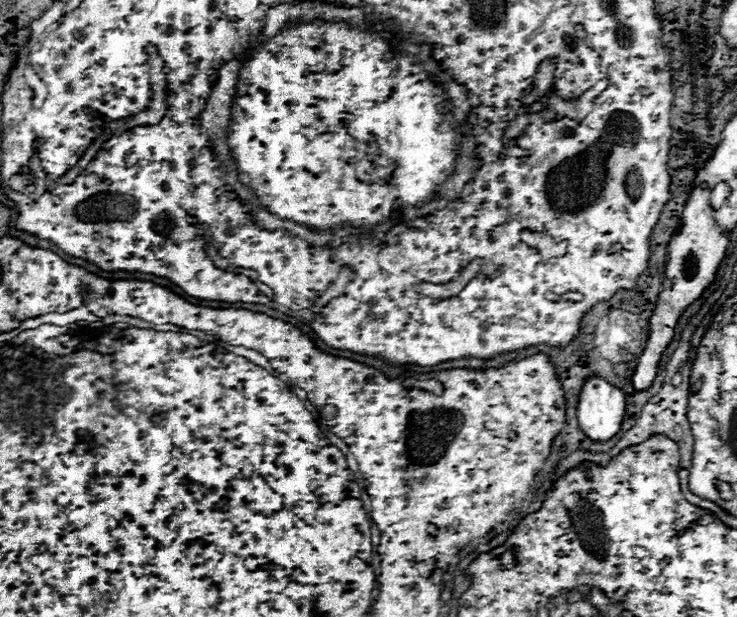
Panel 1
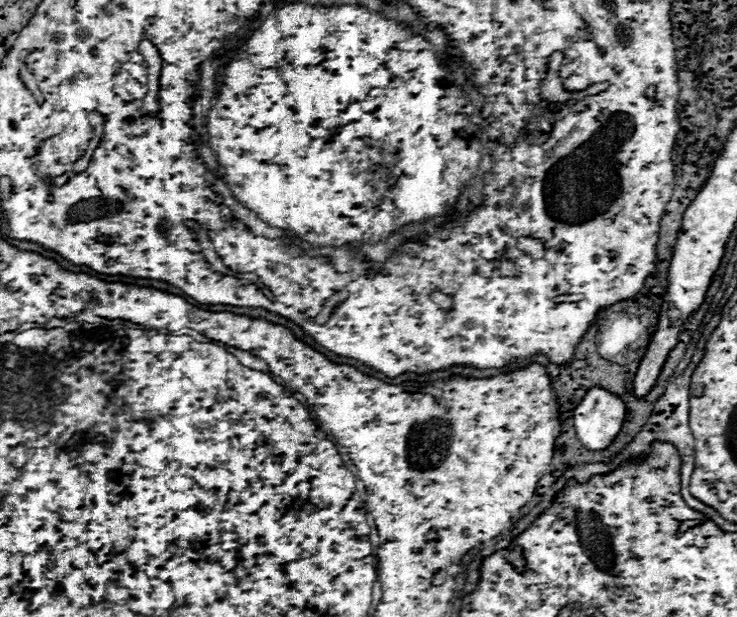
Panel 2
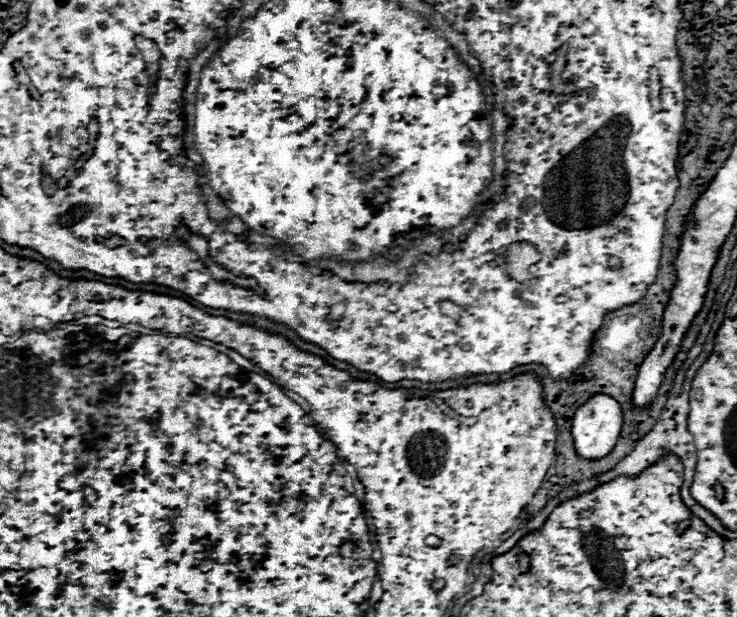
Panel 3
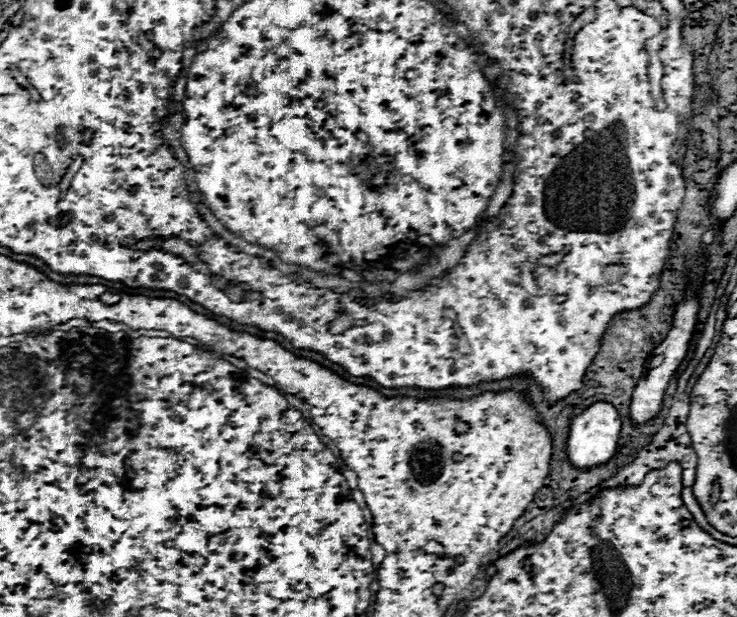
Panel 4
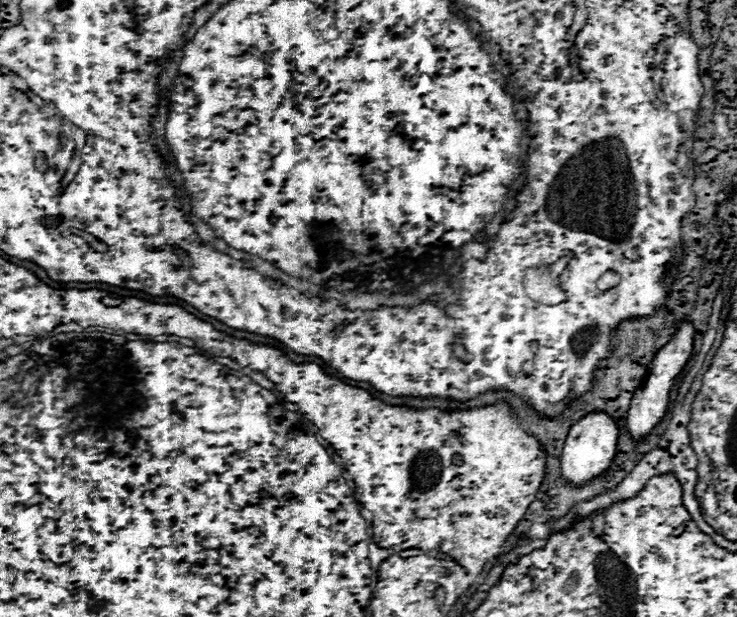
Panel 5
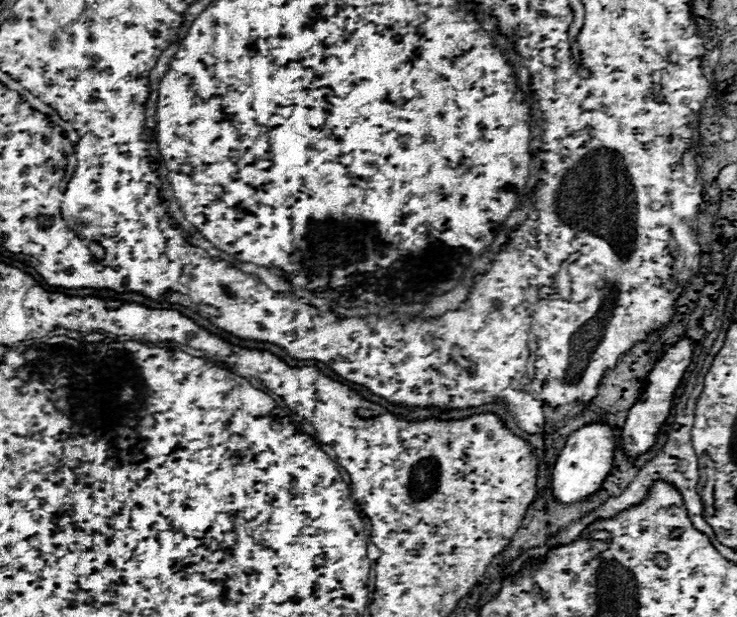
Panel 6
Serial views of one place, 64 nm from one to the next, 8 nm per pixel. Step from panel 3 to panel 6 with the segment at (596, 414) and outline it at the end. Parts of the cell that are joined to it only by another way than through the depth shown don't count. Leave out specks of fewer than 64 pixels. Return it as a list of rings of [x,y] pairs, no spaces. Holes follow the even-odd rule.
[[[588,424],[580,430],[576,430],[566,446],[562,448],[562,454],[558,456],[554,470],[552,470],[552,496],[556,502],[562,504],[574,504],[580,500],[586,500],[590,494],[598,492],[602,488],[602,482],[606,480],[614,458],[614,434],[608,424]]]

